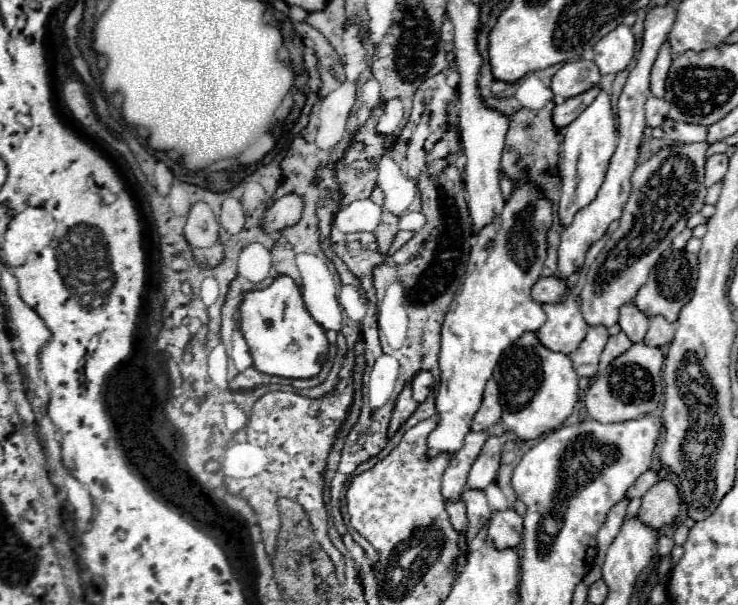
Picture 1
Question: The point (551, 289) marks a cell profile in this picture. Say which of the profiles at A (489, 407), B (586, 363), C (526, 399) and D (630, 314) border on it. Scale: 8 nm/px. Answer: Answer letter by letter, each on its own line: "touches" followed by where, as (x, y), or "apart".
A: apart
B: apart
C: apart
D: apart

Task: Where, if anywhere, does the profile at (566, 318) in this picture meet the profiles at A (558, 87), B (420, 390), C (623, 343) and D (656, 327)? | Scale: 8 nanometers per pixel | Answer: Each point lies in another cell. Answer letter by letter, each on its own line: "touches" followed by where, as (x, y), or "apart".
A: apart
B: apart
C: apart
D: apart

